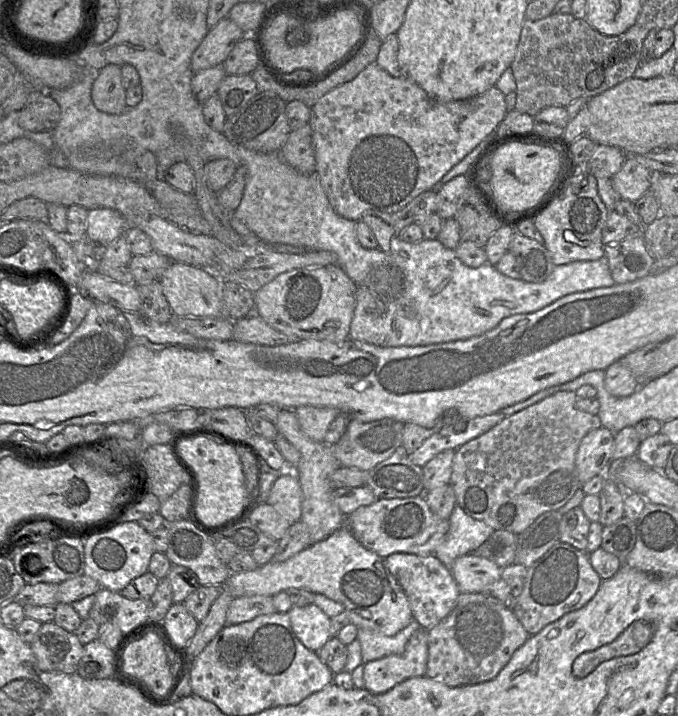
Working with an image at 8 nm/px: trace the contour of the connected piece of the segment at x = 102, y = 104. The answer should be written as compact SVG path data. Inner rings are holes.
M109 64L100 69L91 98L95 107L107 114L121 114L126 109L126 89L122 85L121 66Z

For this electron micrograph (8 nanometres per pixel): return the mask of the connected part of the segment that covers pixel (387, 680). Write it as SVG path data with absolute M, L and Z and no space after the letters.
M416 630L401 654L392 654L364 663L364 688L384 693L412 677L425 676L428 660L428 631Z

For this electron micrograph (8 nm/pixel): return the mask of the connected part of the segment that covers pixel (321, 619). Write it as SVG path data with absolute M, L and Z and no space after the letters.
M314 603L292 606L287 613L295 635L309 650L318 651L333 636L330 618Z

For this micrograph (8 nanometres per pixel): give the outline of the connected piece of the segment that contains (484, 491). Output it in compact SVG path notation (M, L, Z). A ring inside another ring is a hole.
M556 392L555 394L550 395L515 414L505 417L501 422L499 422L486 433L470 440L455 450L455 455L452 462L452 474L449 484L454 490L457 504L463 509L463 511L465 511L465 513L476 520L484 522L494 530L506 530L515 534L519 534L527 529L540 515L552 510L560 509L572 498L574 493L580 487L582 487L576 468L576 453L578 451L580 442L590 431L602 426L597 414L592 415L575 407L576 399L577 396L575 392Z

